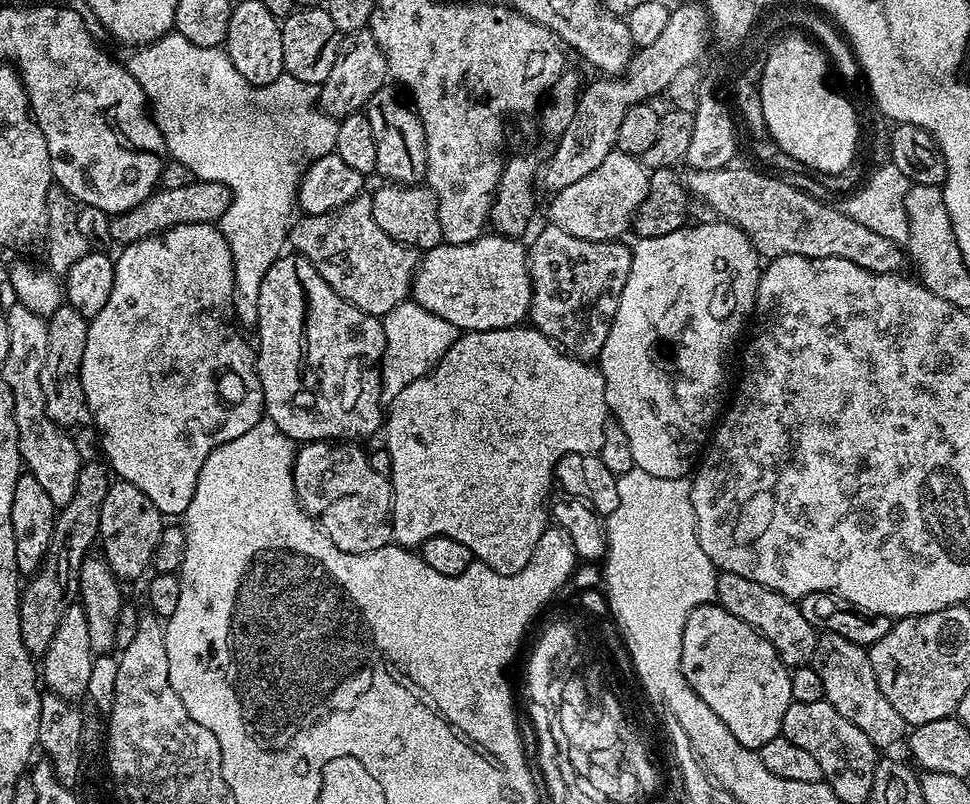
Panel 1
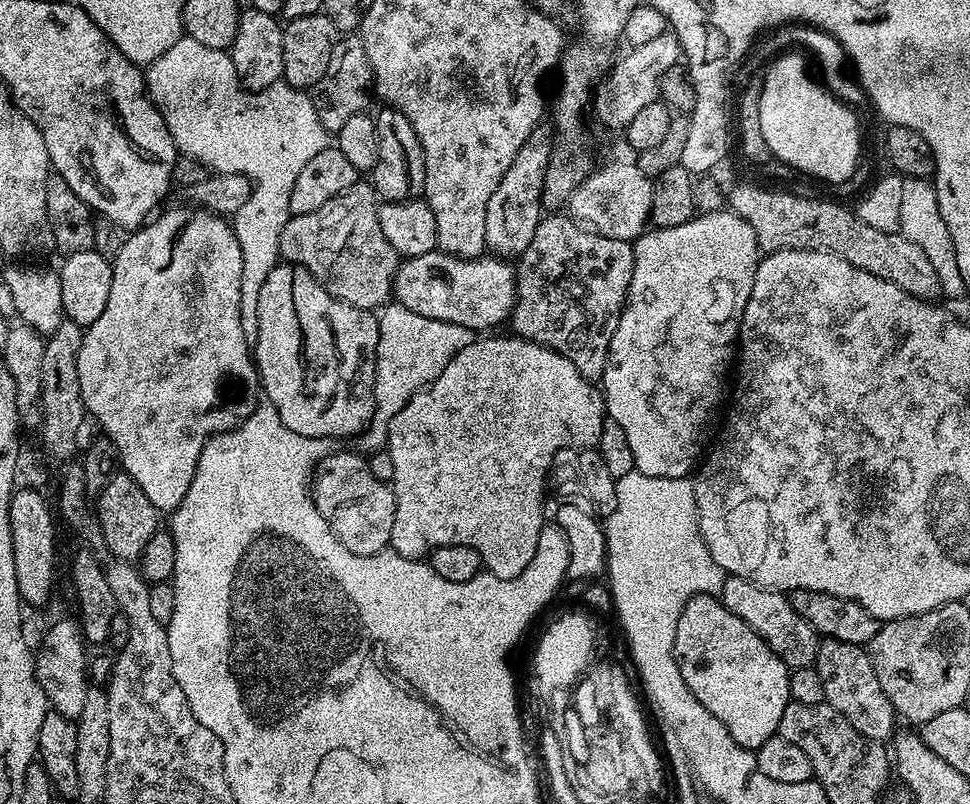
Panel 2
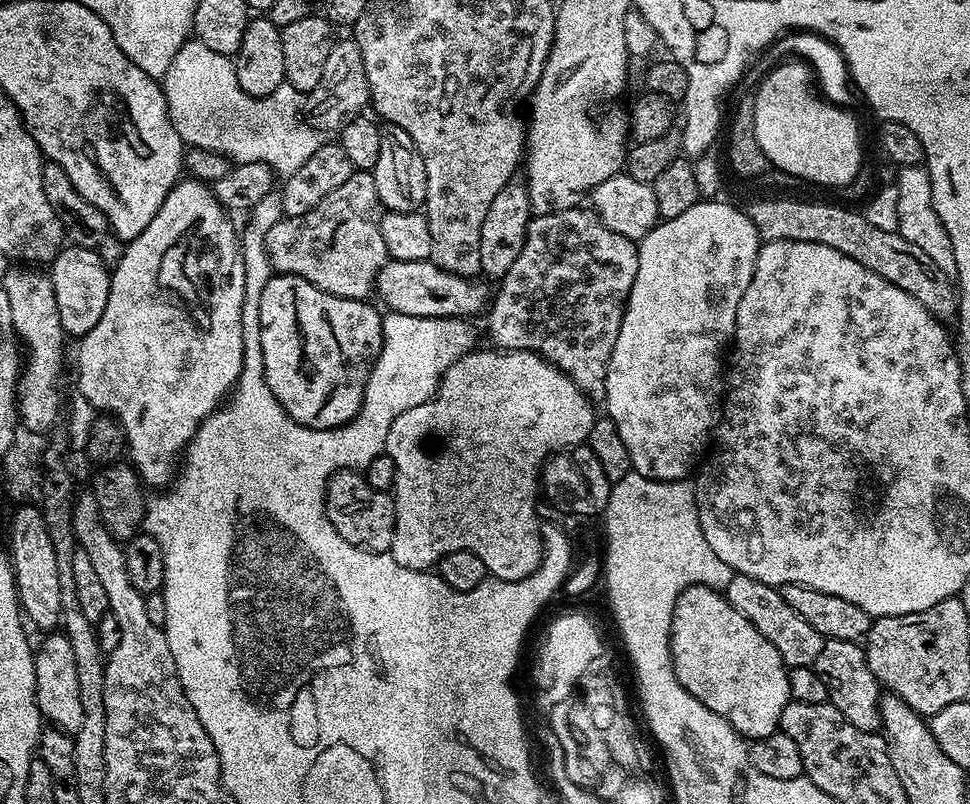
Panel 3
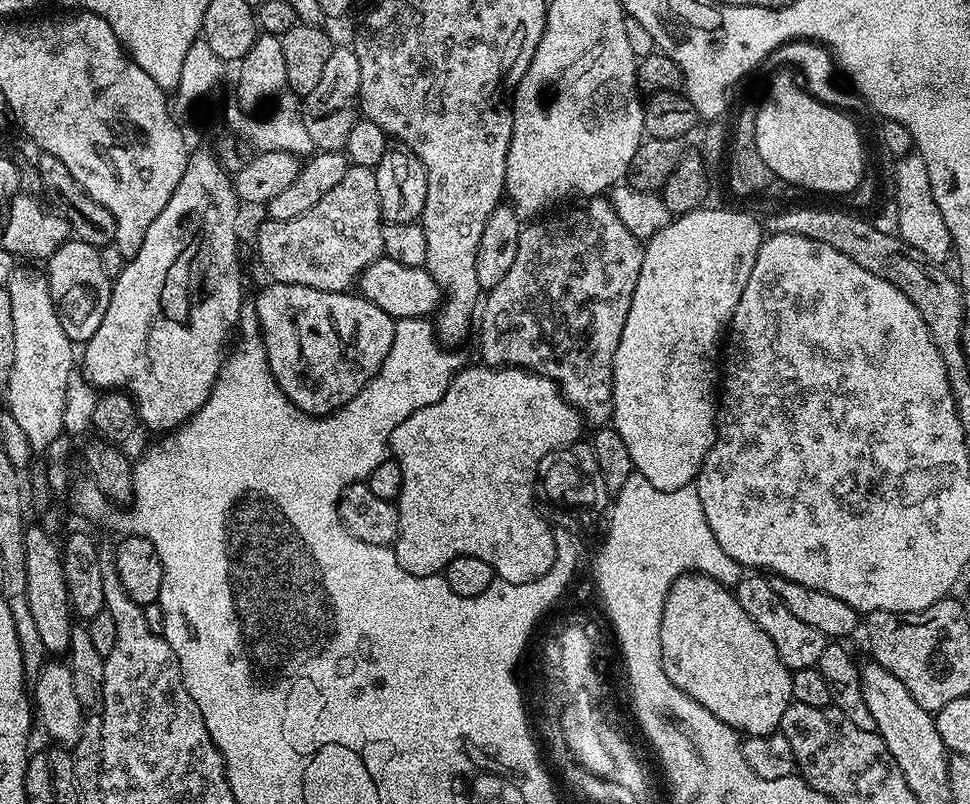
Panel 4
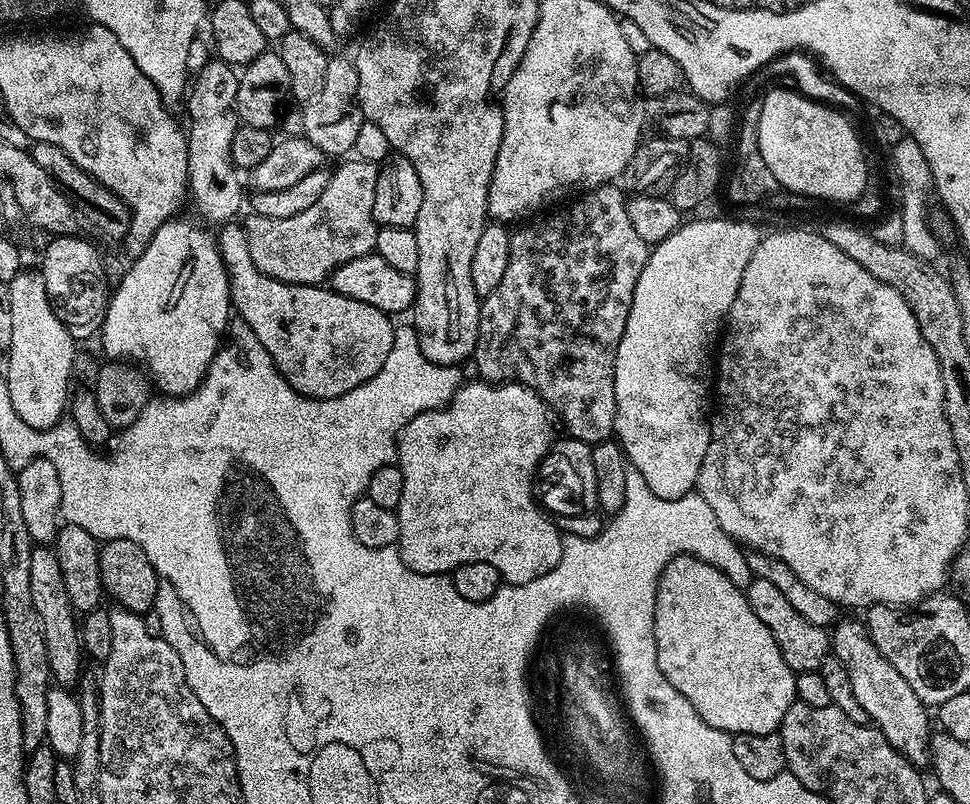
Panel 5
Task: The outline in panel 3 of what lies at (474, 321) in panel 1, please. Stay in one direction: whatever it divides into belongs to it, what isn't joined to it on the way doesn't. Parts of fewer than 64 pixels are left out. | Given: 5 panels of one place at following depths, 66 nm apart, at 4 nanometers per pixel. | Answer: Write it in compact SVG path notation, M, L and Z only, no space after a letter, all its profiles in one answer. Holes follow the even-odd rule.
M389 259L382 266L374 285L375 295L380 295L383 306L389 312L398 314L414 314L422 318L431 316L458 316L461 318L476 318L490 304L490 288L476 278L456 276L445 268L436 265L436 261L419 260L418 262L402 262Z

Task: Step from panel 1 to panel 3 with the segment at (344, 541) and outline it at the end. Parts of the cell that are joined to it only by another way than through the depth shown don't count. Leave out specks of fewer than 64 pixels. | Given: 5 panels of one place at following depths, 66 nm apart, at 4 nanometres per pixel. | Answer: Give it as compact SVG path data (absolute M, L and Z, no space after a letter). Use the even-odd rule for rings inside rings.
M341 470L328 477L324 509L338 534L367 552L388 552L394 542L396 502L388 492L374 490L370 482L356 470Z

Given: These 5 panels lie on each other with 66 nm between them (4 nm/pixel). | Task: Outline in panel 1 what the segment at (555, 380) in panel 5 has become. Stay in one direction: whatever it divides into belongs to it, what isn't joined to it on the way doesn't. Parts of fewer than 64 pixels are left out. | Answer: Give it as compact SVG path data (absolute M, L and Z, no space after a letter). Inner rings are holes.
M549 223L536 236L536 241L528 248L528 269L532 279L532 297L527 319L531 327L537 328L547 340L559 344L569 356L585 362L597 359L606 346L606 334L610 334L610 326L614 314L618 310L618 302L622 298L622 290L626 286L626 278L630 278L632 269L632 250L624 242L610 240L583 240L574 238L574 234L566 234L558 226Z

